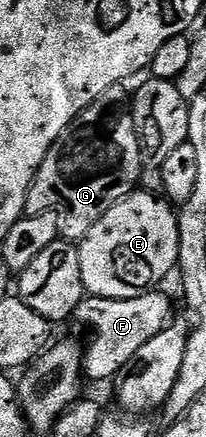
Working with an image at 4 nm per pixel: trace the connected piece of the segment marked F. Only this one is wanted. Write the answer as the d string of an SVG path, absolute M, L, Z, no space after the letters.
M148 290L142 292L137 298L129 298L128 300L110 300L109 298L101 298L100 296L88 295L77 306L74 319L80 320L83 324L91 327L91 341L86 341L85 355L83 358L83 372L91 380L107 380L118 377L119 371L126 366L129 358L133 358L133 354L137 354L137 350L141 350L141 346L145 346L145 342L149 342L149 338L157 338L157 334L161 334L161 330L165 330L173 319L171 313L171 300L165 293L159 292L163 290Z

